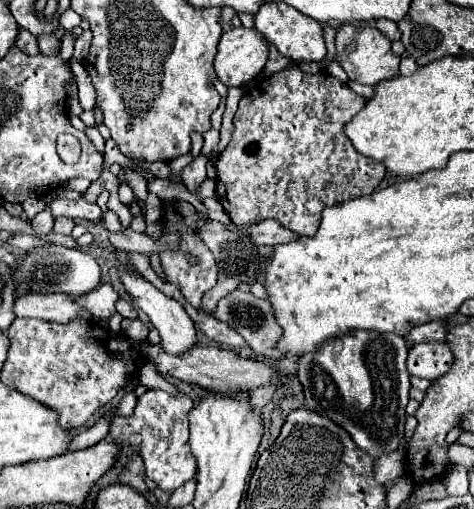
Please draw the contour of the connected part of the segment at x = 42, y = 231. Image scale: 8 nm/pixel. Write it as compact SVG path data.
M44 209L42 213L38 213L38 215L30 221L32 229L34 229L38 235L46 235L46 233L50 233L50 231L52 231L52 223L54 223L54 219L52 219L52 215L50 215L48 209Z

